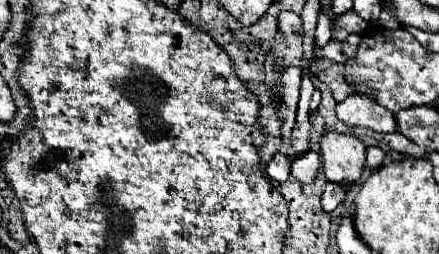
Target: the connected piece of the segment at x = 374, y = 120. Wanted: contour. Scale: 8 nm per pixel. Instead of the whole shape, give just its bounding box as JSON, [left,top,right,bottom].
[335,93,397,133]

